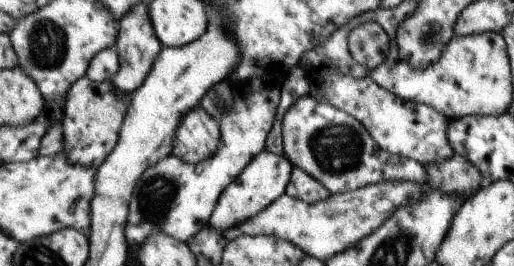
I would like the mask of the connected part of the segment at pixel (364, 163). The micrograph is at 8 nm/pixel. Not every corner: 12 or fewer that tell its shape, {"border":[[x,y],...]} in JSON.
{"border":[[302,95],[281,117],[284,157],[330,194],[401,180],[385,153],[329,102]]}

